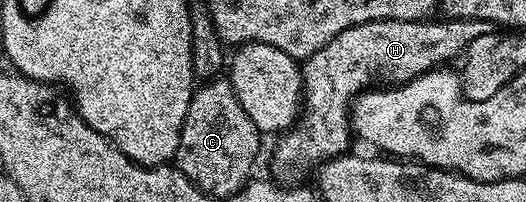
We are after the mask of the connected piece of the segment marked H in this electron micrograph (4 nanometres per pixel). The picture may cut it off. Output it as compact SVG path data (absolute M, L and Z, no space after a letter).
M446 16L440 17L440 22L431 22L435 20L420 20L414 22L413 20L373 20L372 22L366 22L365 24L357 24L356 26L350 26L345 28L345 32L341 32L337 36L333 36L333 40L329 40L329 44L325 44L325 48L321 48L317 52L313 52L306 58L302 63L301 69L303 72L303 101L302 114L298 122L291 127L290 130L286 131L278 139L279 142L275 146L275 155L271 158L271 170L276 174L274 177L278 179L280 183L287 184L290 178L299 178L303 174L303 170L312 168L318 168L323 163L328 162L330 158L335 158L338 154L346 154L352 149L351 142L353 143L353 131L351 128L351 104L353 96L358 96L363 93L364 90L368 89L372 85L371 78L379 77L383 84L398 84L400 82L408 82L409 80L421 76L425 72L434 70L442 67L444 64L451 64L451 61L455 57L458 59L460 56L466 55L468 48L473 44L473 40L477 40L479 36L485 36L486 34L492 33L493 26L490 22L483 22L479 18L449 18Z

